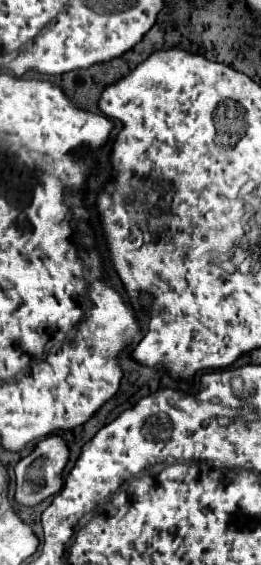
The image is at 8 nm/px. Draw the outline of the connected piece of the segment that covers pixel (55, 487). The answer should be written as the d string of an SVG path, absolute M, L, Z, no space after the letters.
M50 435L40 439L30 451L30 455L26 455L16 465L16 501L20 505L38 505L46 497L56 495L62 489L62 471L68 463L68 457L70 451L60 435Z

